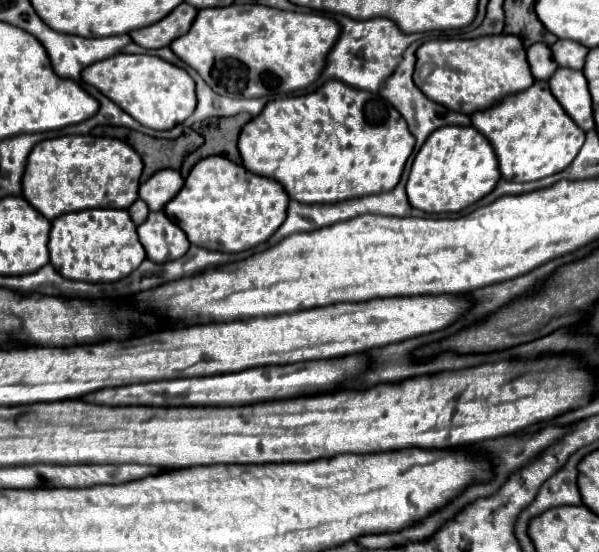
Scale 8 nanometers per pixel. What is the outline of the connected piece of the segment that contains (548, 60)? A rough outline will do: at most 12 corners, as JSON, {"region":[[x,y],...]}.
{"region":[[543,42],[527,48],[535,80],[549,80],[559,68]]}

